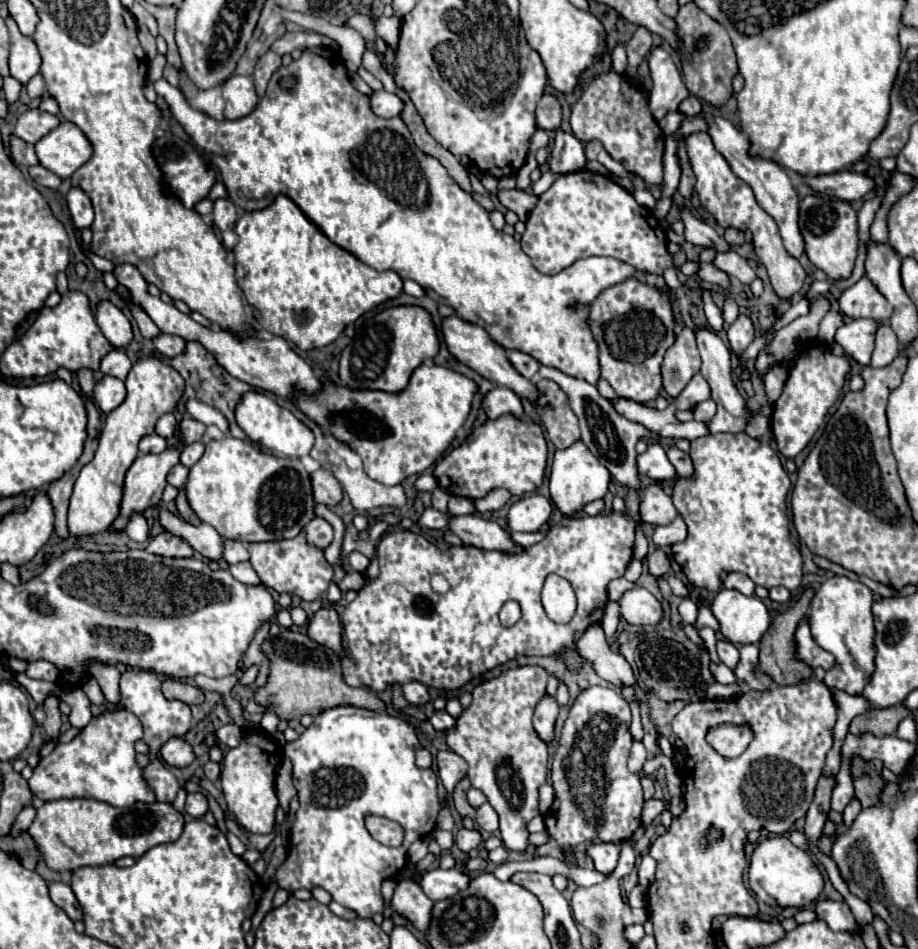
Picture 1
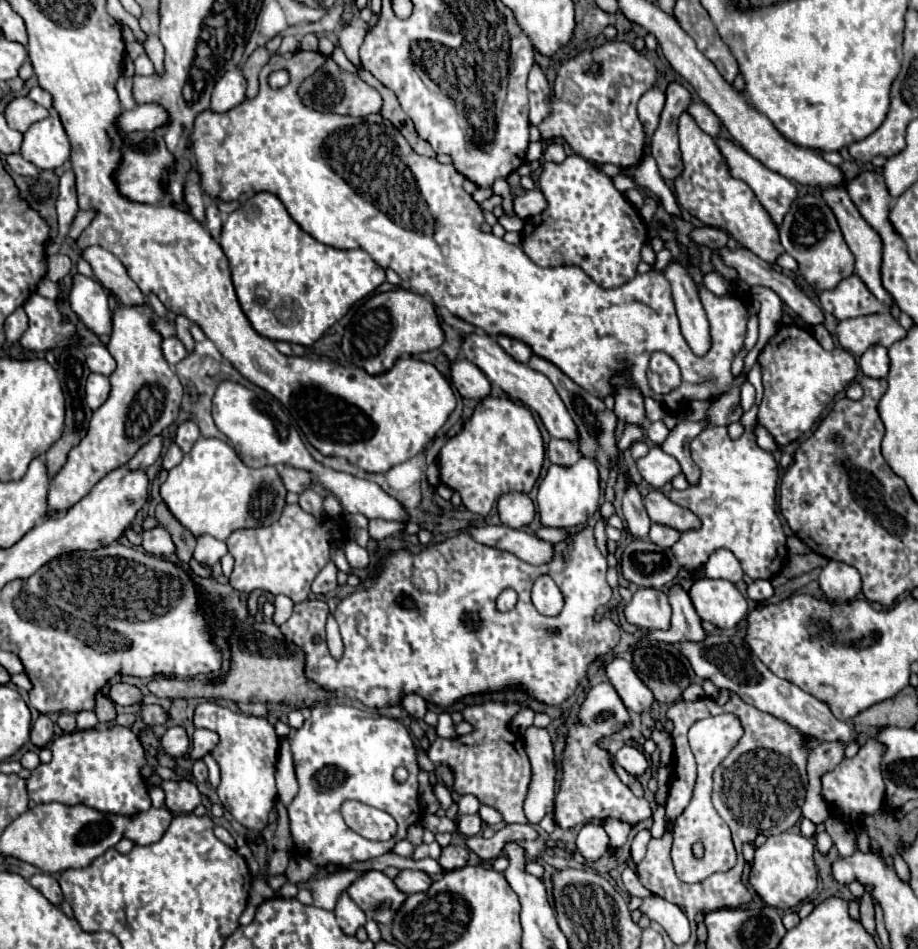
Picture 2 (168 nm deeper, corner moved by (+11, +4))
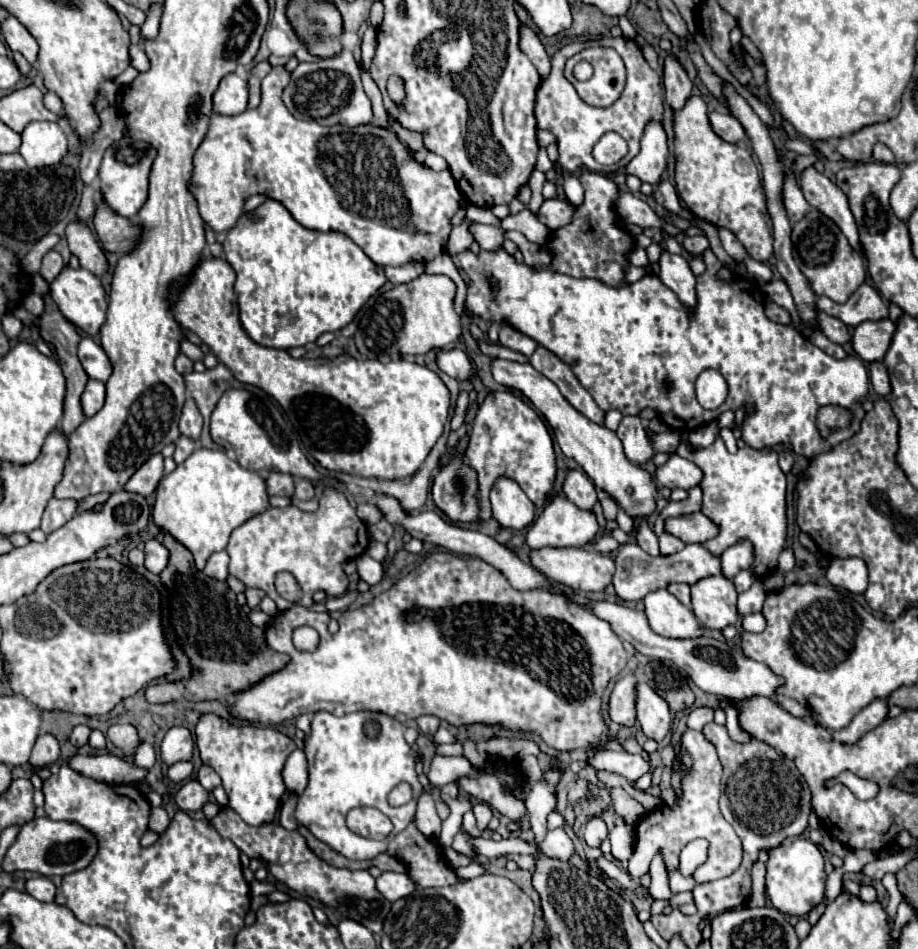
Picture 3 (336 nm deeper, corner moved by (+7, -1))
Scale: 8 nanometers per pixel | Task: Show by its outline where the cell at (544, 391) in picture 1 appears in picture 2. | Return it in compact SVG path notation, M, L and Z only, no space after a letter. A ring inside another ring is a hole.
M550 439L550 443L548 443L548 459L554 465L570 467L570 465L574 465L580 459L580 451L570 441Z

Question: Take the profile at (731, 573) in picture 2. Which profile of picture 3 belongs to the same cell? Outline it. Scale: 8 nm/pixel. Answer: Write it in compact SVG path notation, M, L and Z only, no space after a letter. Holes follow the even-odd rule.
M740 542L740 544L736 544L736 546L730 546L730 548L728 548L726 552L722 552L722 556L720 556L722 574L732 580L740 570L748 570L748 568L750 568L750 560L752 560L750 542Z

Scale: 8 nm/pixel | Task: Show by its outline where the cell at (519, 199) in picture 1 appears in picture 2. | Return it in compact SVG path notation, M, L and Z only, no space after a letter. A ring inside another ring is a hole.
M526 191L522 197L514 197L514 211L520 219L530 219L530 215L540 215L546 209L546 197L542 191Z

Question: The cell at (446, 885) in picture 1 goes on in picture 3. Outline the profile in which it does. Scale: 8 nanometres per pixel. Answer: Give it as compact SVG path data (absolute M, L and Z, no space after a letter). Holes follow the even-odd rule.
M384 872L378 880L376 880L376 888L382 892L382 896L386 896L386 900L396 902L400 898L410 896L416 890L414 880L408 874L398 874L398 872Z

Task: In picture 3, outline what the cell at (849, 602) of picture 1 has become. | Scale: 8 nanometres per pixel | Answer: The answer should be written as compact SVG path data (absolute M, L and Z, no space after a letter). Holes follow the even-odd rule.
M834 558L826 570L826 578L832 586L844 588L848 592L864 594L868 588L866 564L858 558Z

